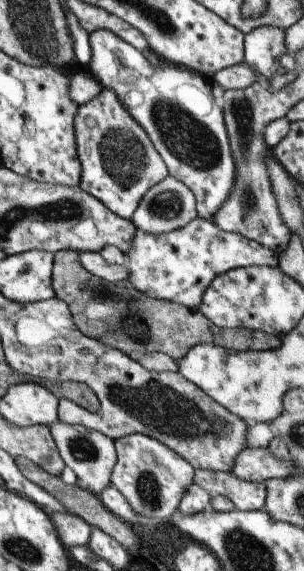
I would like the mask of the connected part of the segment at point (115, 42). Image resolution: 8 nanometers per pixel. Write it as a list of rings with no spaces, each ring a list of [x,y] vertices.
[[[107,29],[91,31],[89,44],[91,58],[86,67],[88,75],[103,89],[109,89],[118,96],[120,103],[148,134],[156,151],[162,156],[169,175],[181,181],[195,195],[198,217],[213,221],[213,215],[233,190],[237,165],[231,154],[220,100],[212,94],[212,81],[194,70],[164,60],[160,60],[158,65],[152,65],[144,53]]]

